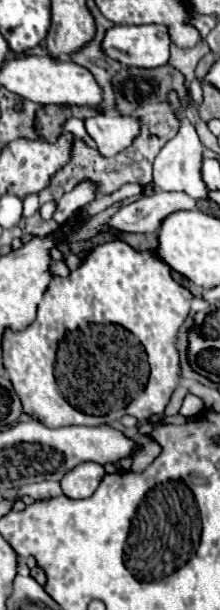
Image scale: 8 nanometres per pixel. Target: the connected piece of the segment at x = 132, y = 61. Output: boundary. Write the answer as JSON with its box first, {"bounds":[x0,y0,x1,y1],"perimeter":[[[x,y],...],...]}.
{"bounds":[101,25,169,67],"perimeter":[[[113,25],[105,31],[101,51],[127,67],[161,67],[169,61],[169,37],[161,25]]]}

